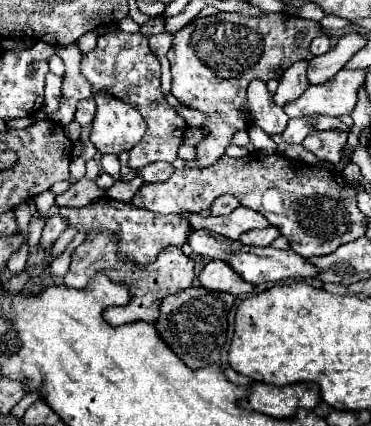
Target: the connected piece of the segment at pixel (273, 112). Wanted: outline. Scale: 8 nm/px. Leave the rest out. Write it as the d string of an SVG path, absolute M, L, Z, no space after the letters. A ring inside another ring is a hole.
M254 81L248 85L248 109L254 123L268 133L282 133L288 117L282 107L276 105L274 95L268 91L264 81Z

